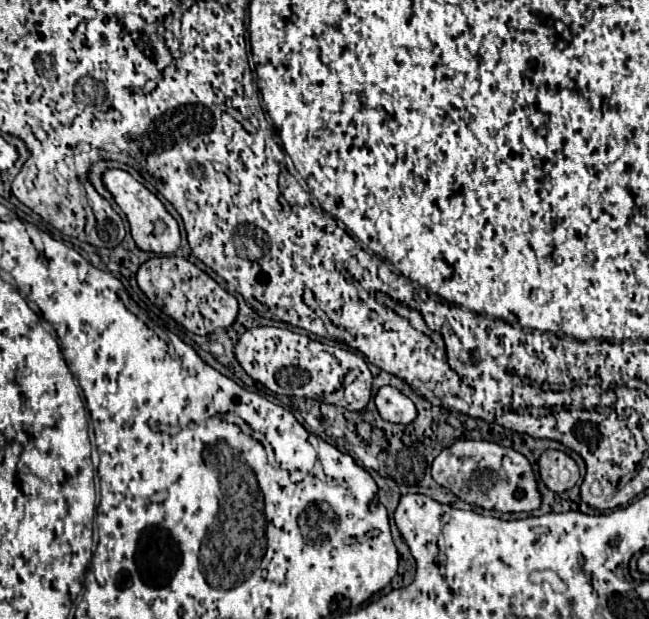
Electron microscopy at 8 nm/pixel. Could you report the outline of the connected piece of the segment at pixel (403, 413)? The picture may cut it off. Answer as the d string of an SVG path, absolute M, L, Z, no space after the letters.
M381 387L375 395L375 407L385 421L409 425L417 417L415 403L395 387Z

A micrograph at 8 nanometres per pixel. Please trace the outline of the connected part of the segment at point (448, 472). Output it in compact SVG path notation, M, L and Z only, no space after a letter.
M455 441L435 457L431 475L439 485L455 493L459 499L483 509L499 513L531 513L541 507L537 477L527 457L511 447L503 447L491 441Z

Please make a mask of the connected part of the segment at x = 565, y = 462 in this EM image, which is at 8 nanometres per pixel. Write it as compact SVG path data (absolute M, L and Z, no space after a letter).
M547 449L541 455L539 471L545 485L555 493L563 493L579 481L579 465L559 449Z

